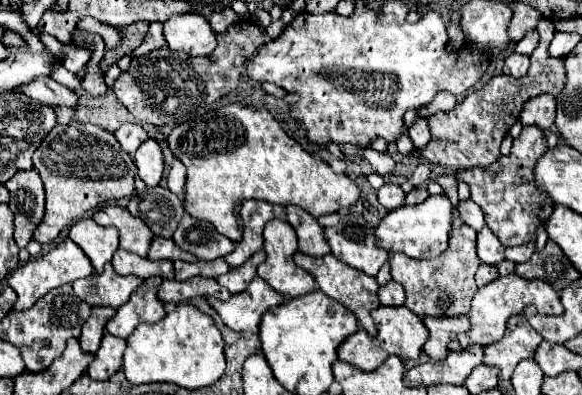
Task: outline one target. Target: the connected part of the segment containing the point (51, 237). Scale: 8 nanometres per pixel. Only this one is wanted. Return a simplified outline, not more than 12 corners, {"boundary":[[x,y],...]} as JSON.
{"boundary":[[55,125],[33,155],[49,245],[101,203],[135,193],[113,133]]}

